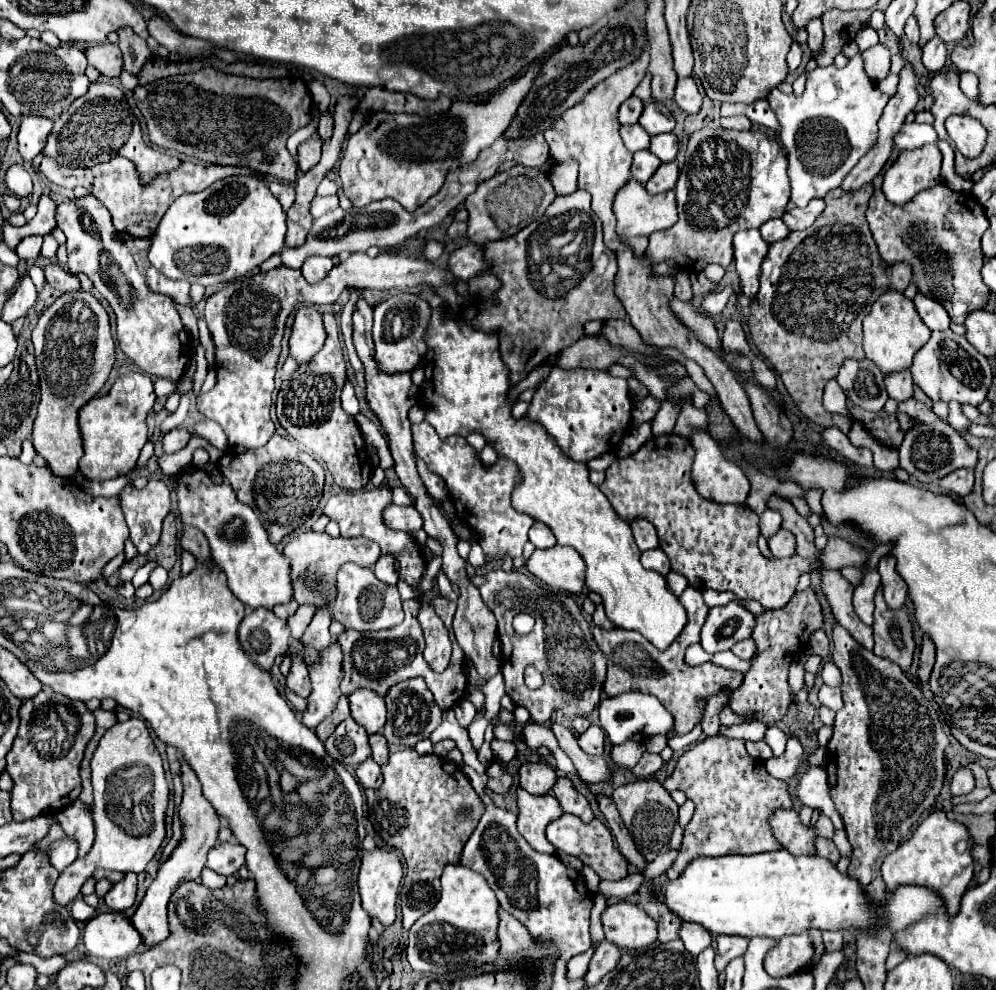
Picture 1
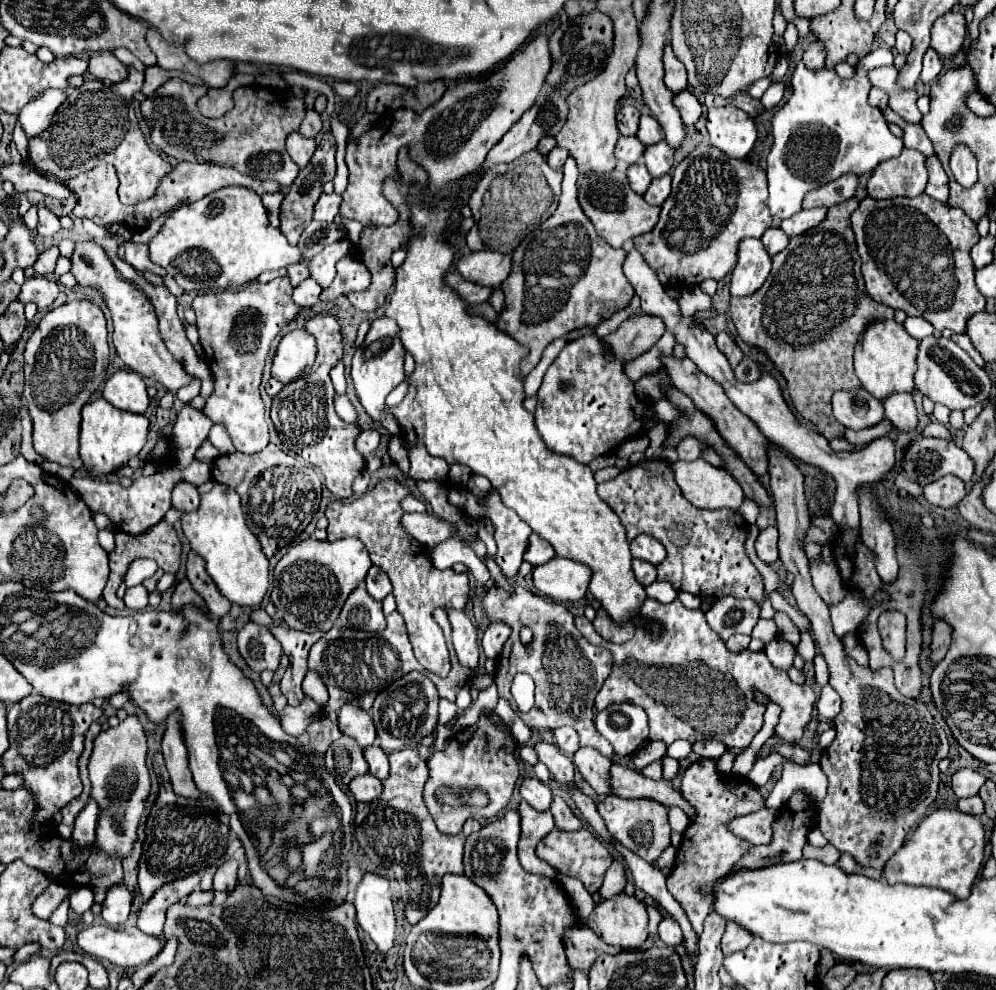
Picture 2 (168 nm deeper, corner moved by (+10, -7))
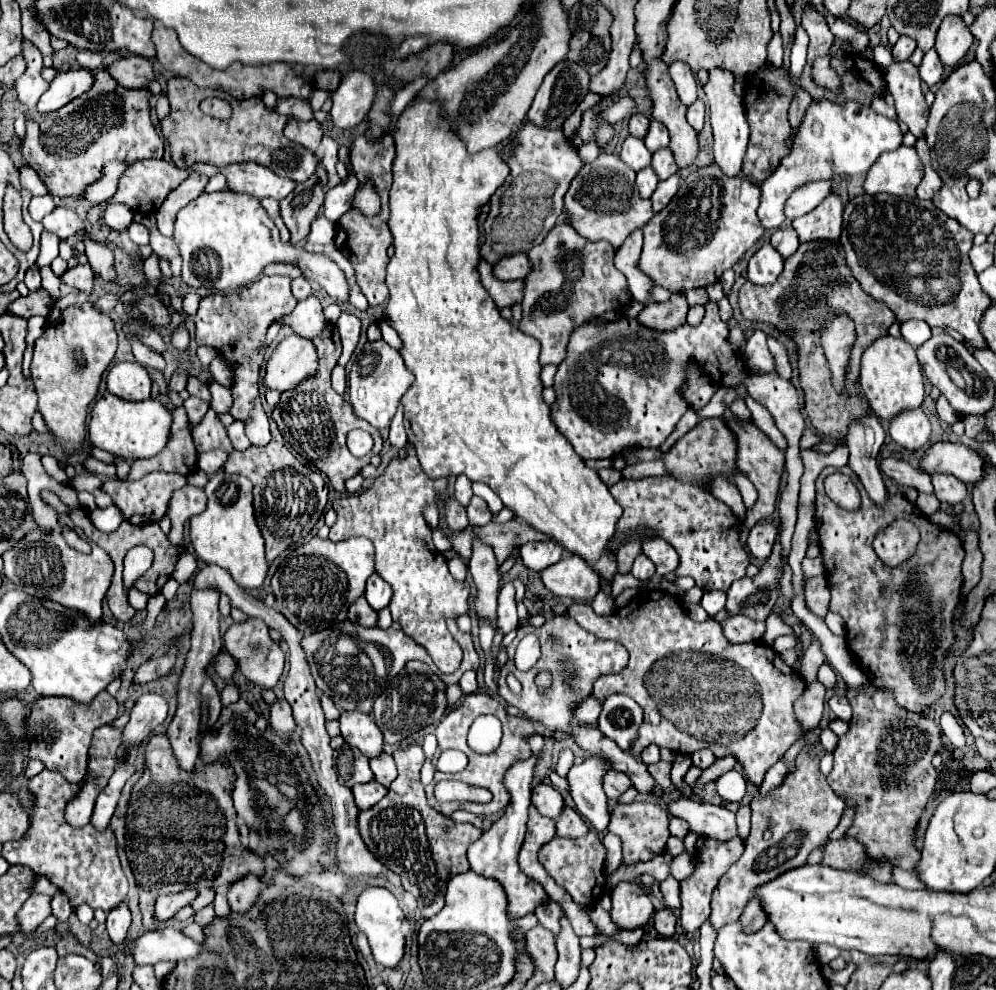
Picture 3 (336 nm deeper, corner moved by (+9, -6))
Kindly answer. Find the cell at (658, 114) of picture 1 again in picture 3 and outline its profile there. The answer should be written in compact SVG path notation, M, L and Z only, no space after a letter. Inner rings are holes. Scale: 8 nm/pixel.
M652 120L652 122L650 122L650 130L648 130L644 142L646 142L646 148L648 148L650 152L656 152L656 150L660 150L660 148L668 148L670 136L668 136L666 126L664 126L662 122L658 122L658 120Z

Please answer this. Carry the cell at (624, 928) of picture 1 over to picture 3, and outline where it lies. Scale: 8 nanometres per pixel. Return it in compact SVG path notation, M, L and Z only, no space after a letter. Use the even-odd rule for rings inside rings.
M618 882L612 888L612 910L610 916L624 930L644 926L654 912L654 906L638 882Z

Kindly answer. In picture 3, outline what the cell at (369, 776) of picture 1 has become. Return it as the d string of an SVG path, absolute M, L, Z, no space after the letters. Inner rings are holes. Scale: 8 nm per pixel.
M368 782L368 784L358 784L358 786L354 786L352 788L352 792L354 792L354 800L356 800L356 806L360 808L360 810L368 810L368 808L372 808L376 802L380 802L384 796L386 796L386 788L382 786L382 784L378 784L378 782Z

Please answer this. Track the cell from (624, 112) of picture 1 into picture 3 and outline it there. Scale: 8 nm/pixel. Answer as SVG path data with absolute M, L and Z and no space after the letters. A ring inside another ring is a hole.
M634 114L634 116L630 116L628 126L630 126L630 134L632 134L632 136L636 136L636 138L644 138L646 132L648 132L650 120L648 120L646 116L642 116L642 114Z

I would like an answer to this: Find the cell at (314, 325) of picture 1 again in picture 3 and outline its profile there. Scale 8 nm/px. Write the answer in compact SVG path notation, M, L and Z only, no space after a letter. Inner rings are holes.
M296 334L284 338L266 364L264 384L268 390L286 392L316 374L316 348Z

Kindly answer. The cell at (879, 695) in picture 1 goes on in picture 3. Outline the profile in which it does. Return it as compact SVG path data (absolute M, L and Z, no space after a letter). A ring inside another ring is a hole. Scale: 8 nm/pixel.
M870 684L862 692L848 688L846 696L854 708L854 716L850 720L850 730L840 736L840 742L834 750L834 768L826 776L830 788L836 790L836 794L842 794L848 806L856 806L854 824L846 836L854 836L862 844L866 844L866 852L872 858L884 858L896 862L898 868L910 868L910 860L914 856L920 856L912 846L912 832L936 784L932 756L942 746L940 728L922 714L910 714L902 710L894 702L894 698L886 694L886 690L878 690Z

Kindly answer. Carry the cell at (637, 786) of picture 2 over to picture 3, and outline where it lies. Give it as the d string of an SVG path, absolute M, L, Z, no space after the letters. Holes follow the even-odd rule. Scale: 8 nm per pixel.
M680 798L668 806L672 816L678 816L690 824L690 830L710 836L714 840L726 842L738 836L736 832L735 814L722 806L700 804L692 798Z

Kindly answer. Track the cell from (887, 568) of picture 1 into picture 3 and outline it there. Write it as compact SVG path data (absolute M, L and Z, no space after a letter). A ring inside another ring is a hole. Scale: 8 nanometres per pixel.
M866 416L862 422L852 422L846 446L850 448L850 468L860 476L864 488L876 504L884 504L886 488L878 470L878 450L884 442L884 428L876 416Z

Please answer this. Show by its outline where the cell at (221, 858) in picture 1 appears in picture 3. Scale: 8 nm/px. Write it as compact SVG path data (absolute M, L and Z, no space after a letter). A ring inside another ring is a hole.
M256 876L242 878L242 882L234 882L234 886L230 886L228 890L230 908L234 912L248 912L256 904L260 892L262 892L262 882Z

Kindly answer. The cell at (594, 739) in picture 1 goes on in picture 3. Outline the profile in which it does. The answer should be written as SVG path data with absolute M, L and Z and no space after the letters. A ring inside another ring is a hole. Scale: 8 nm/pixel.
M610 770L610 774L606 774L604 778L604 792L608 798L614 798L614 800L618 800L630 786L632 786L630 778L626 778L626 774L618 770Z

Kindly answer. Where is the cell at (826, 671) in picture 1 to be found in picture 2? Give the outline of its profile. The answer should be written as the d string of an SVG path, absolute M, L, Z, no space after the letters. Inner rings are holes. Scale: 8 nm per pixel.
M821 654L815 656L815 681L819 685L827 685L829 681L829 671L827 671L827 663Z

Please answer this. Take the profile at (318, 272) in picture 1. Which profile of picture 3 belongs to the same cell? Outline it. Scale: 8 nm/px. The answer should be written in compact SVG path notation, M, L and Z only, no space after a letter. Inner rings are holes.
M310 296L306 300L298 302L294 312L290 316L286 316L286 318L280 318L278 324L290 326L298 336L314 340L314 338L322 336L324 328L328 326L328 320L324 318L320 300L316 296Z

